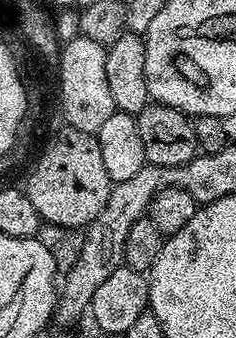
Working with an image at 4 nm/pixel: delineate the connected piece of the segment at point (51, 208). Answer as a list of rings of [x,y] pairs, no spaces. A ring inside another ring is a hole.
[[[65,130],[47,145],[30,180],[24,183],[24,190],[32,205],[36,205],[38,216],[47,224],[85,229],[104,209],[112,184],[108,169],[104,169],[104,157],[100,154],[97,135]]]

